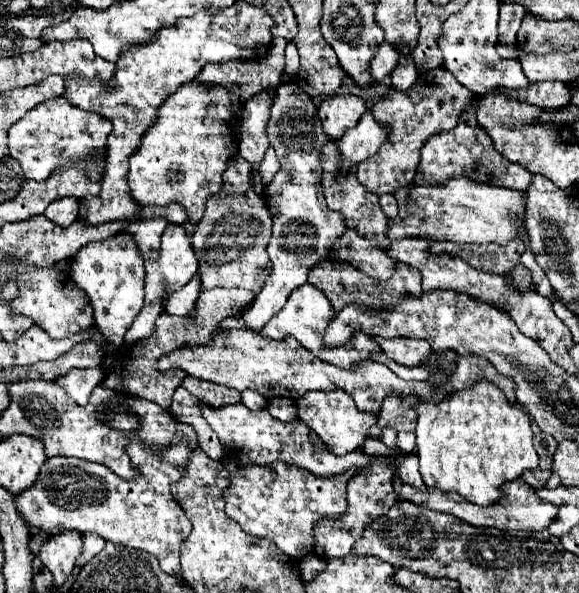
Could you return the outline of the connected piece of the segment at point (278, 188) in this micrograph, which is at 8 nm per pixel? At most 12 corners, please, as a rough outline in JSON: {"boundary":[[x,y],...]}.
{"boundary":[[297,83],[277,87],[265,187],[273,269],[243,313],[257,333],[347,229],[325,205],[329,137]]}

